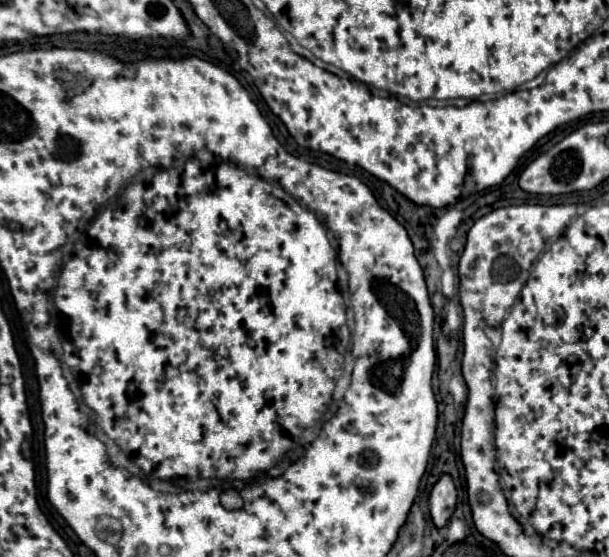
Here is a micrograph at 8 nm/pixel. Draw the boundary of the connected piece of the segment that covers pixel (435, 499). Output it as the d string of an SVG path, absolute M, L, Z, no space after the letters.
M443 475L435 483L431 497L429 497L429 509L431 509L431 519L433 519L435 527L443 527L449 521L449 517L455 511L455 503L457 503L455 485L449 475Z

